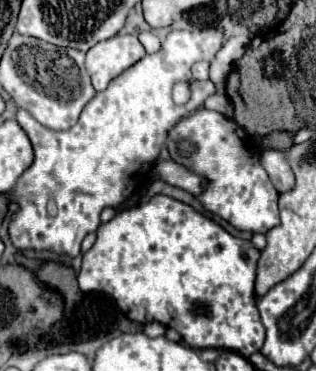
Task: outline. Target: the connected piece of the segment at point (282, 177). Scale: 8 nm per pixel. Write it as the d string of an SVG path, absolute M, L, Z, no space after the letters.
M266 150L266 152L262 152L260 164L268 172L274 188L280 194L292 190L292 186L294 186L294 174L292 174L292 168L288 166L288 162L286 162L286 158L284 158L282 152L278 152L278 150Z

